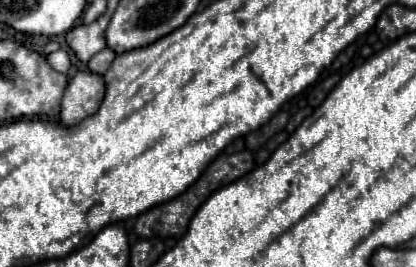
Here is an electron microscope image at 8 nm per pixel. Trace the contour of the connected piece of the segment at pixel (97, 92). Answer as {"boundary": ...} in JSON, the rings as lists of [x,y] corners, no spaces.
{"boundary":[[[77,72],[65,90],[61,102],[61,122],[65,126],[75,126],[83,118],[97,112],[103,102],[105,82],[101,74],[95,72]]]}

